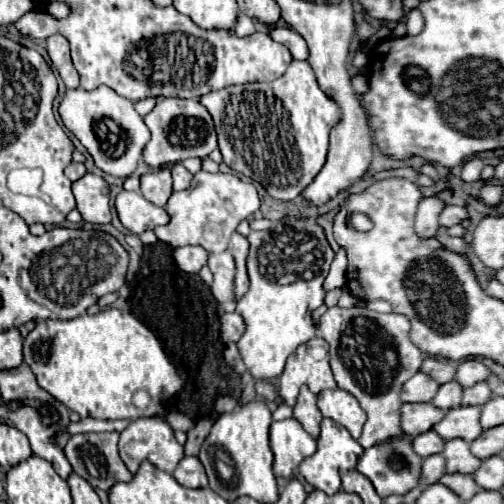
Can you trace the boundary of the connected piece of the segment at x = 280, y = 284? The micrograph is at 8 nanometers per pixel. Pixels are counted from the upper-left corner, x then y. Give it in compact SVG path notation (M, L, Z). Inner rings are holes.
M284 217L268 231L250 231L246 239L250 243L246 259L250 289L236 305L246 325L236 347L246 369L256 379L272 379L282 373L288 355L316 335L310 317L312 311L324 303L326 291L322 283L328 275L334 251L324 237L324 229L308 219L290 221Z

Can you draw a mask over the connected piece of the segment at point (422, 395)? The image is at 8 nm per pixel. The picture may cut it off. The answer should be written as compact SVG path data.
M416 373L412 379L408 379L402 387L400 399L404 403L424 403L424 401L432 401L432 397L438 391L438 383L432 381L432 377L424 375L424 373Z

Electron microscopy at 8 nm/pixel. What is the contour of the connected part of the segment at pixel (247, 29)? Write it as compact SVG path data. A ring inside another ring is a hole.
M240 13L240 15L238 15L238 21L236 21L236 25L234 25L234 31L236 31L240 37L246 37L248 33L254 33L256 29L254 29L252 19L250 19L248 15Z

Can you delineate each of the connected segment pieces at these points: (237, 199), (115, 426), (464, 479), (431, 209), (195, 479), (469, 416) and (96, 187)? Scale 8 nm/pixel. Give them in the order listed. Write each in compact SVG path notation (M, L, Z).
M198 171L188 189L170 195L166 203L170 221L166 225L156 227L154 233L160 241L172 247L200 245L210 253L226 251L230 243L230 235L238 227L238 223L254 215L258 209L260 209L260 199L252 183L242 181L240 177L230 173Z
M80 419L78 423L70 423L64 427L64 433L76 435L76 433L90 433L90 431L122 431L130 421L100 421L100 419Z
M462 473L444 475L444 477L440 479L440 483L446 485L446 487L450 487L450 489L452 489L452 491L462 499L462 501L472 499L472 497L480 491L480 487L476 485L474 477L472 477L472 475L462 475Z
M424 197L418 203L418 213L416 213L416 233L420 233L420 237L434 237L438 225L438 215L444 209L444 201L440 201L438 197Z
M184 457L172 475L184 487L208 487L208 477L198 457Z
M456 407L446 413L446 417L434 425L434 431L448 439L464 439L474 441L484 429L480 425L480 407Z
M86 173L72 185L72 191L84 221L100 225L110 223L110 205L108 205L110 187L102 177Z

